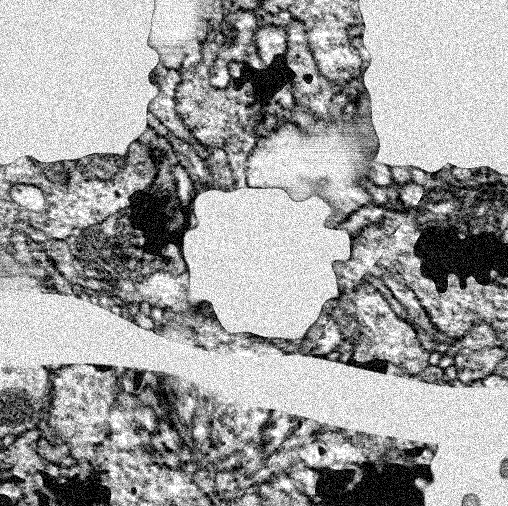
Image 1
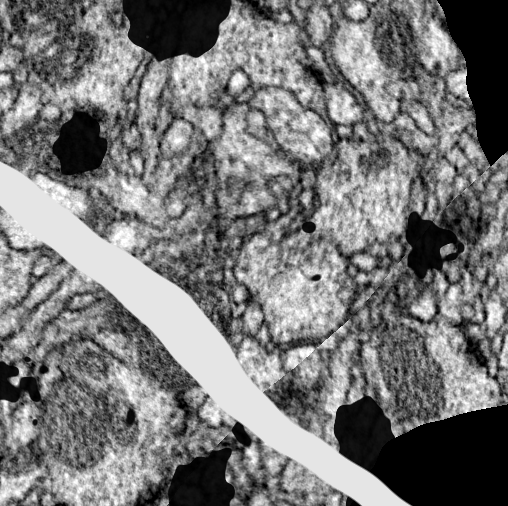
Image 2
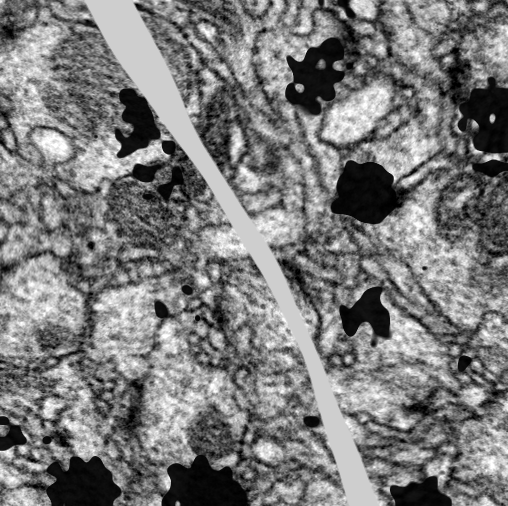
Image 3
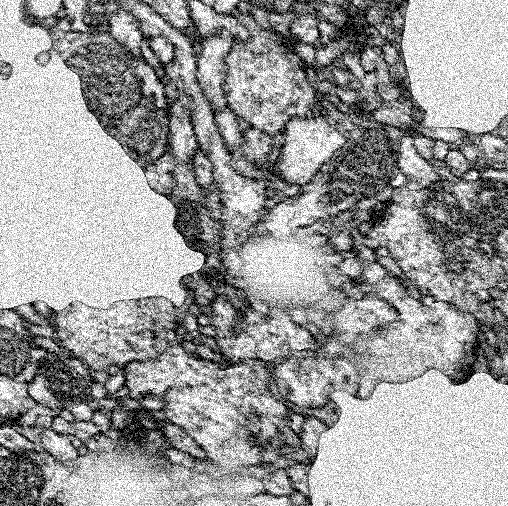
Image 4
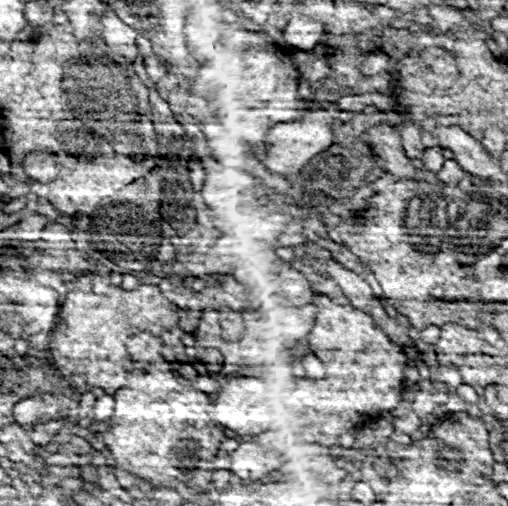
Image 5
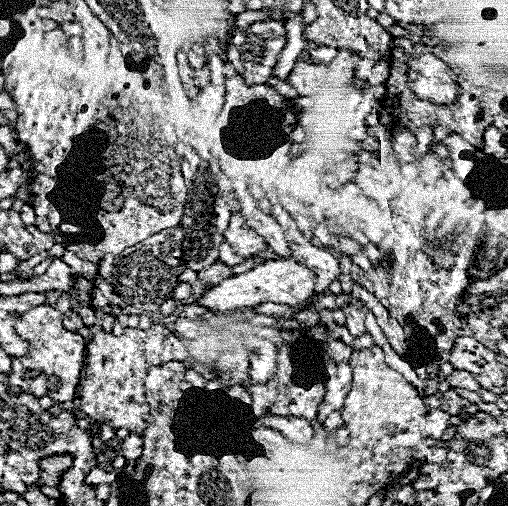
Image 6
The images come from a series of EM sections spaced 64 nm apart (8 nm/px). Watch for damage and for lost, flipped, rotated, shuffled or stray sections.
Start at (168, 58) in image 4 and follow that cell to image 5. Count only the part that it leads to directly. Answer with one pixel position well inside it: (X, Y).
(156, 71)

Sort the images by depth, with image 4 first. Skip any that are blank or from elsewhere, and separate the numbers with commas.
4, 2, 5, 6, 3, 1

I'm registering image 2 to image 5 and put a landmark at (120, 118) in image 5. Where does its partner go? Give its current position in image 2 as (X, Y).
(79, 394)

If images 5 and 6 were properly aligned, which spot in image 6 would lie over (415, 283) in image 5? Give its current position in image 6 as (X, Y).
(431, 298)

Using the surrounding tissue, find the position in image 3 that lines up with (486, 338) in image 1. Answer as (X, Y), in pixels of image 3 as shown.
(502, 331)

